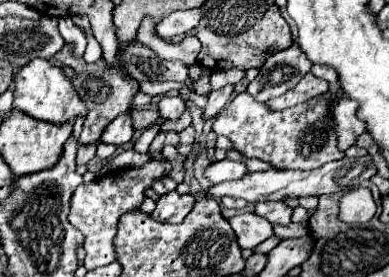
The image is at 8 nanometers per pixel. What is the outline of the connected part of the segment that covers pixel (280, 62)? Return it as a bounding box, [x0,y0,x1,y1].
[246,44,312,102]

